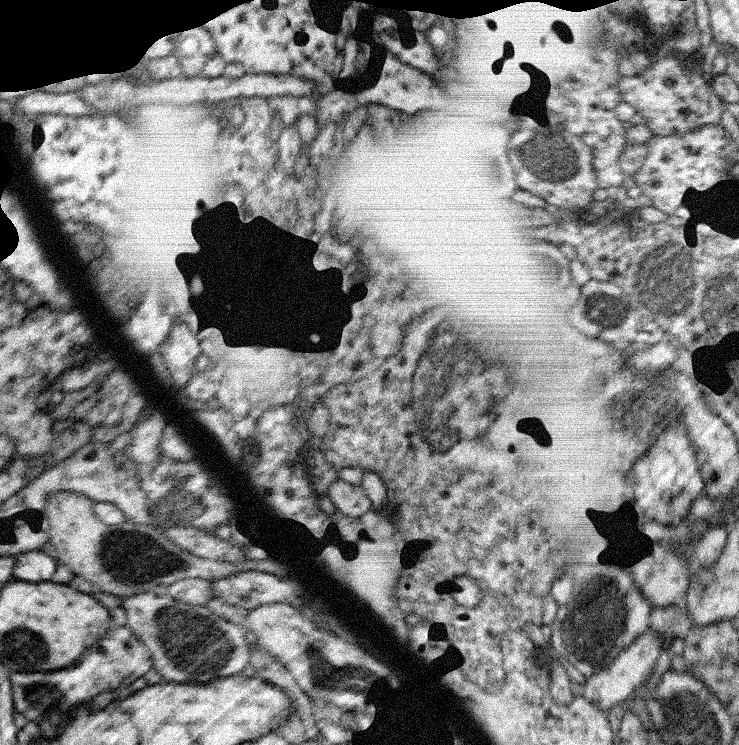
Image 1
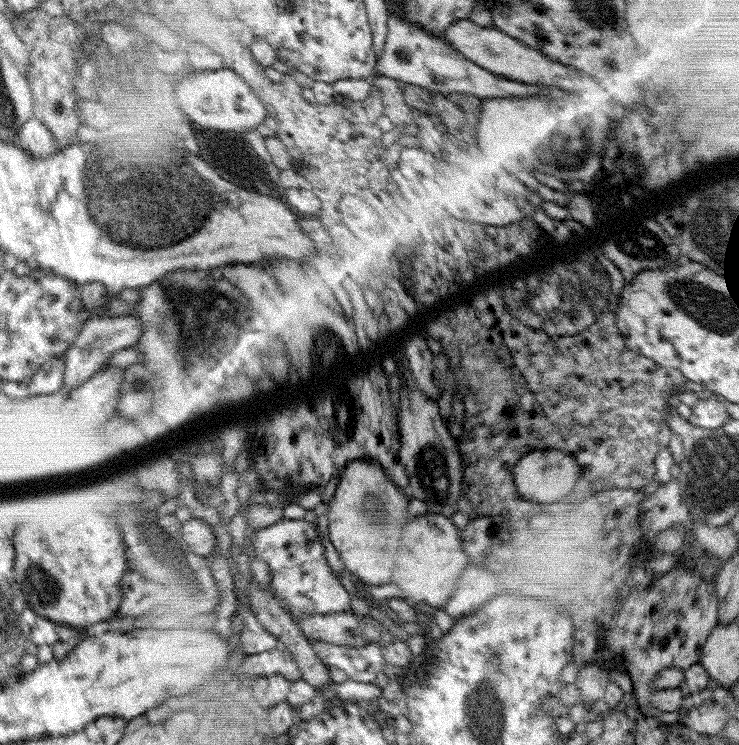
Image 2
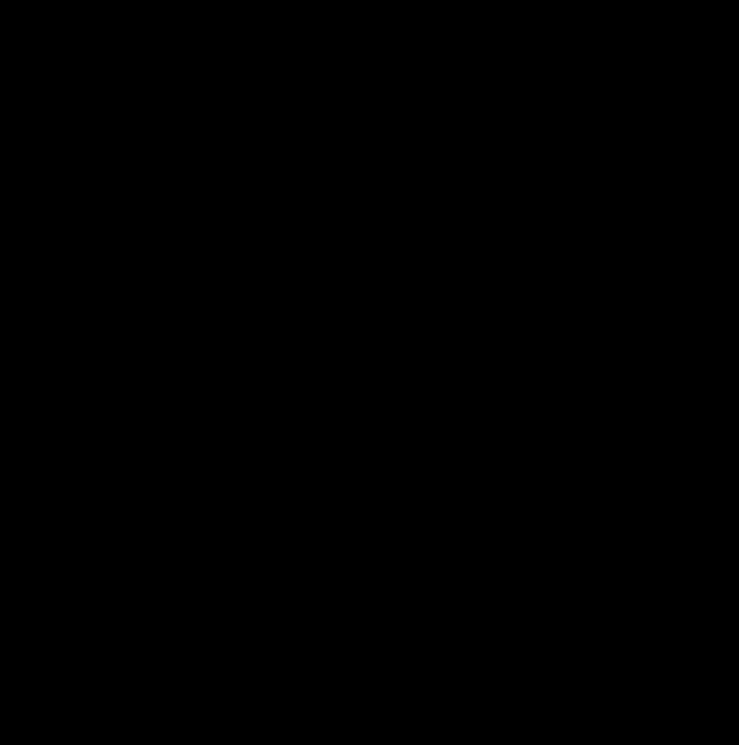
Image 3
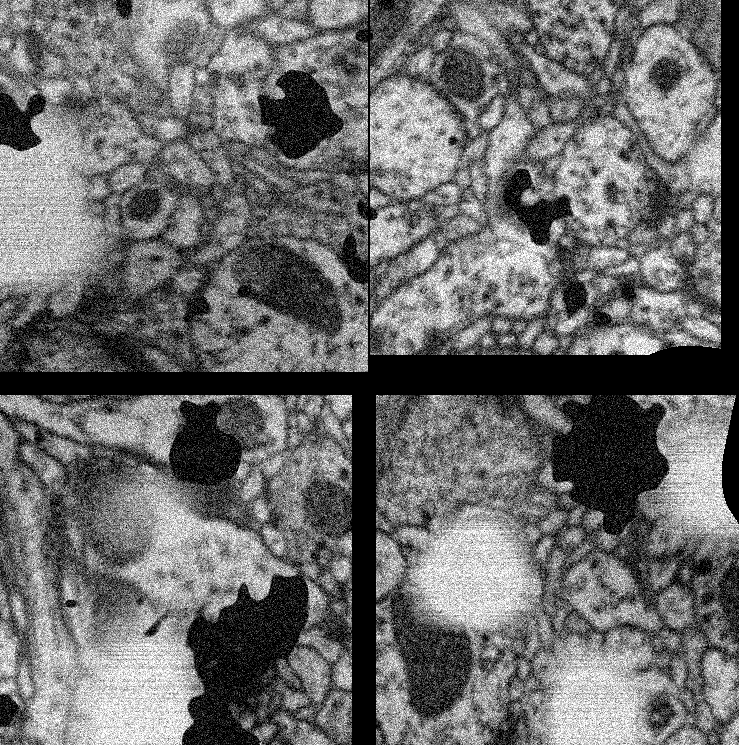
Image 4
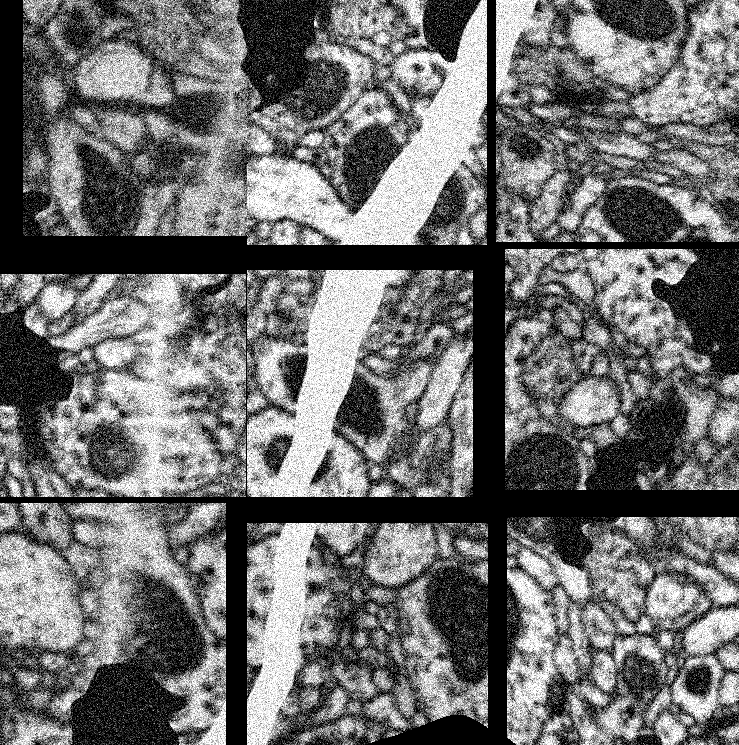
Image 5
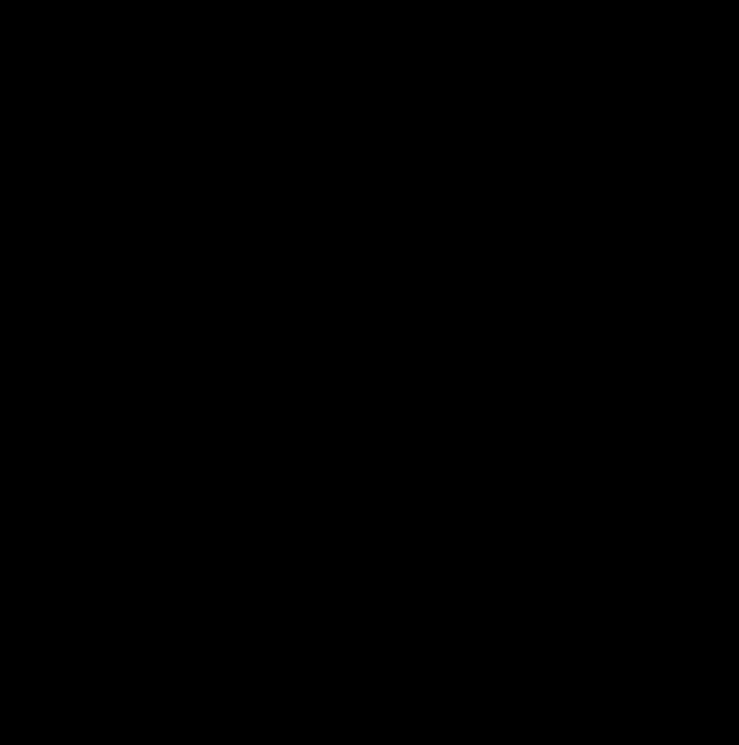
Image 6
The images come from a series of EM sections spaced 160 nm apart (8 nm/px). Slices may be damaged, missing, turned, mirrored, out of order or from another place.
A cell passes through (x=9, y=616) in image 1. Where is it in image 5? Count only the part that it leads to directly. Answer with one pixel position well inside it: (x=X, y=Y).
(x=22, y=593)

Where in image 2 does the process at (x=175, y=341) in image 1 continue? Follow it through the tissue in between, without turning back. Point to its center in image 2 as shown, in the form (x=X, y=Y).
(x=294, y=280)

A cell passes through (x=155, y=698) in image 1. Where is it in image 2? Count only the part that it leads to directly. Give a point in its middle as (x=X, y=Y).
(x=132, y=675)

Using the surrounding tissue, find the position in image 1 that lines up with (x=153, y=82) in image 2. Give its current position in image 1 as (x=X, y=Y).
(x=116, y=161)

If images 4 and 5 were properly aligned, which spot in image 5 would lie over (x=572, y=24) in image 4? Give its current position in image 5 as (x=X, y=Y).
(x=176, y=443)

